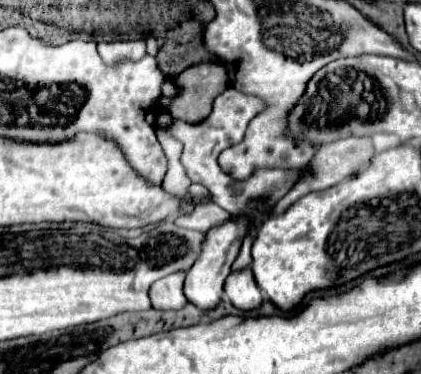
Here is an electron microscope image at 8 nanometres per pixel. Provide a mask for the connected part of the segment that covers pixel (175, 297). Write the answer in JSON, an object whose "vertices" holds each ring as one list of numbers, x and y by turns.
{"vertices":[[176,272,170,274,168,278,154,282,150,288,152,306,158,310,180,310,186,304,182,284,184,284,184,272]]}

